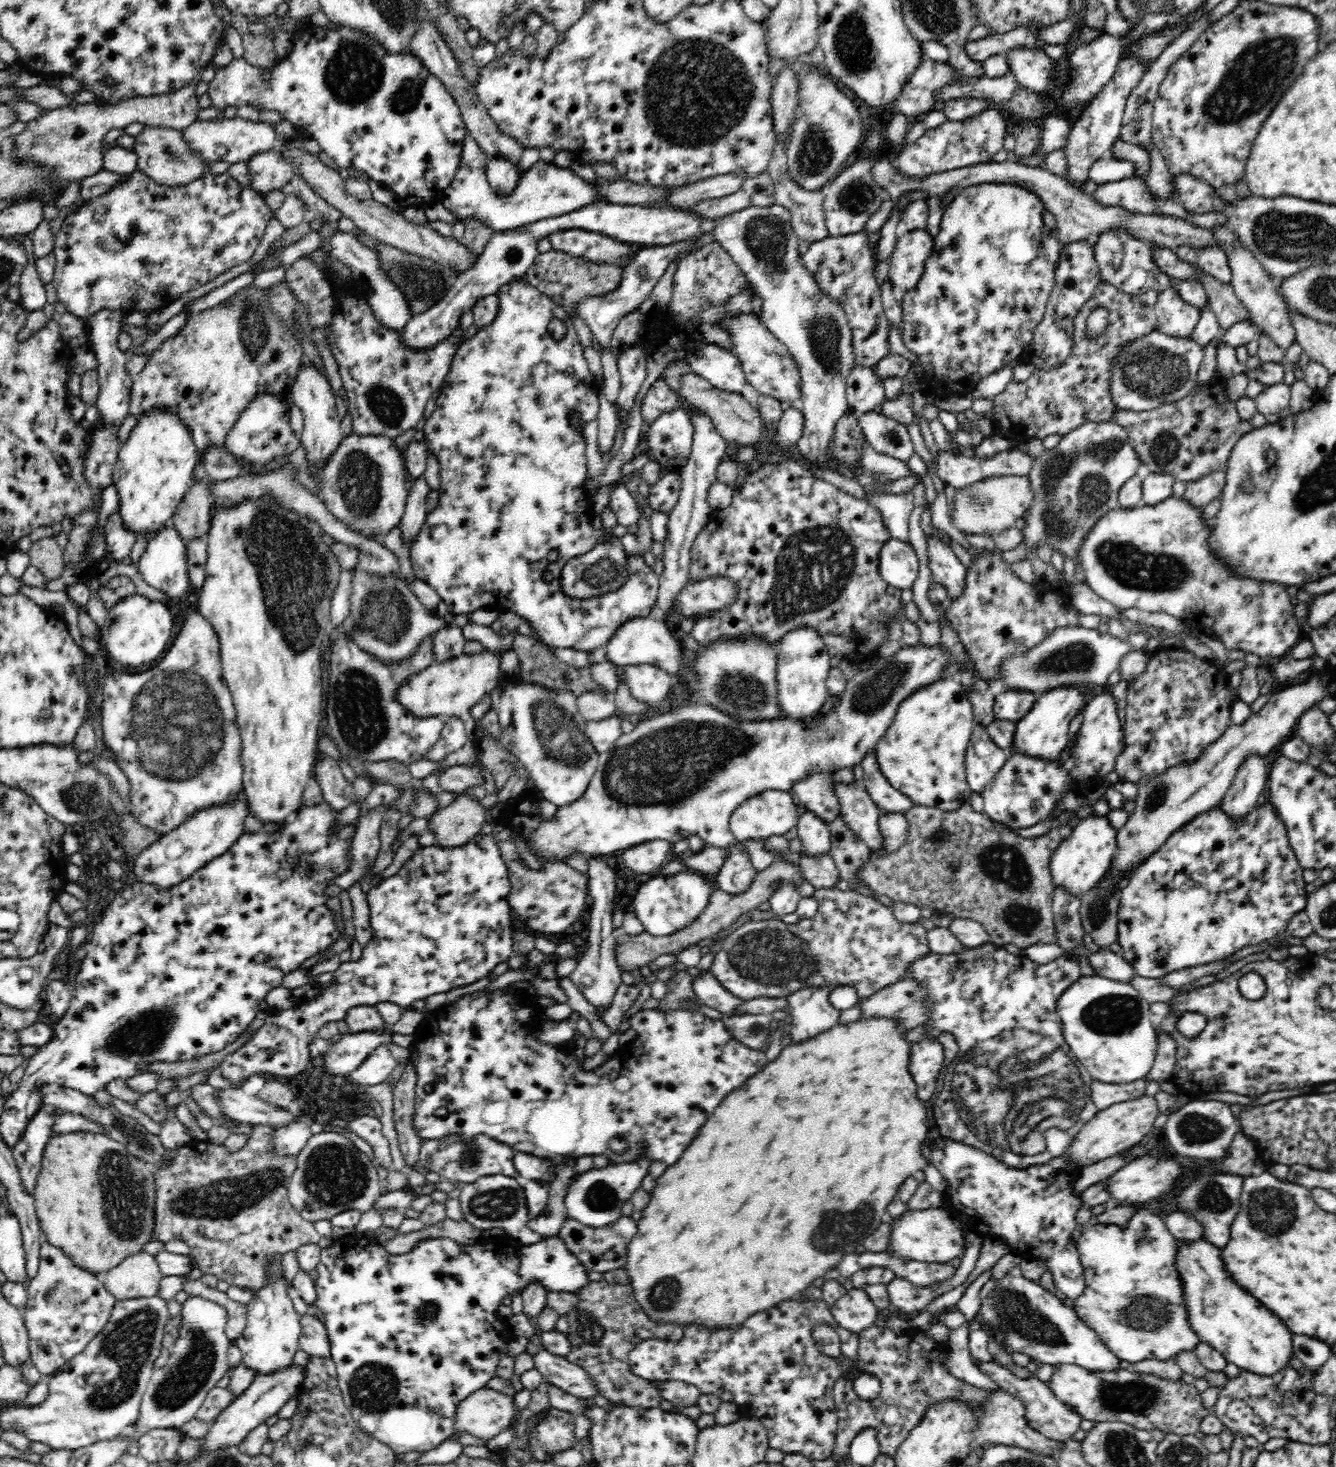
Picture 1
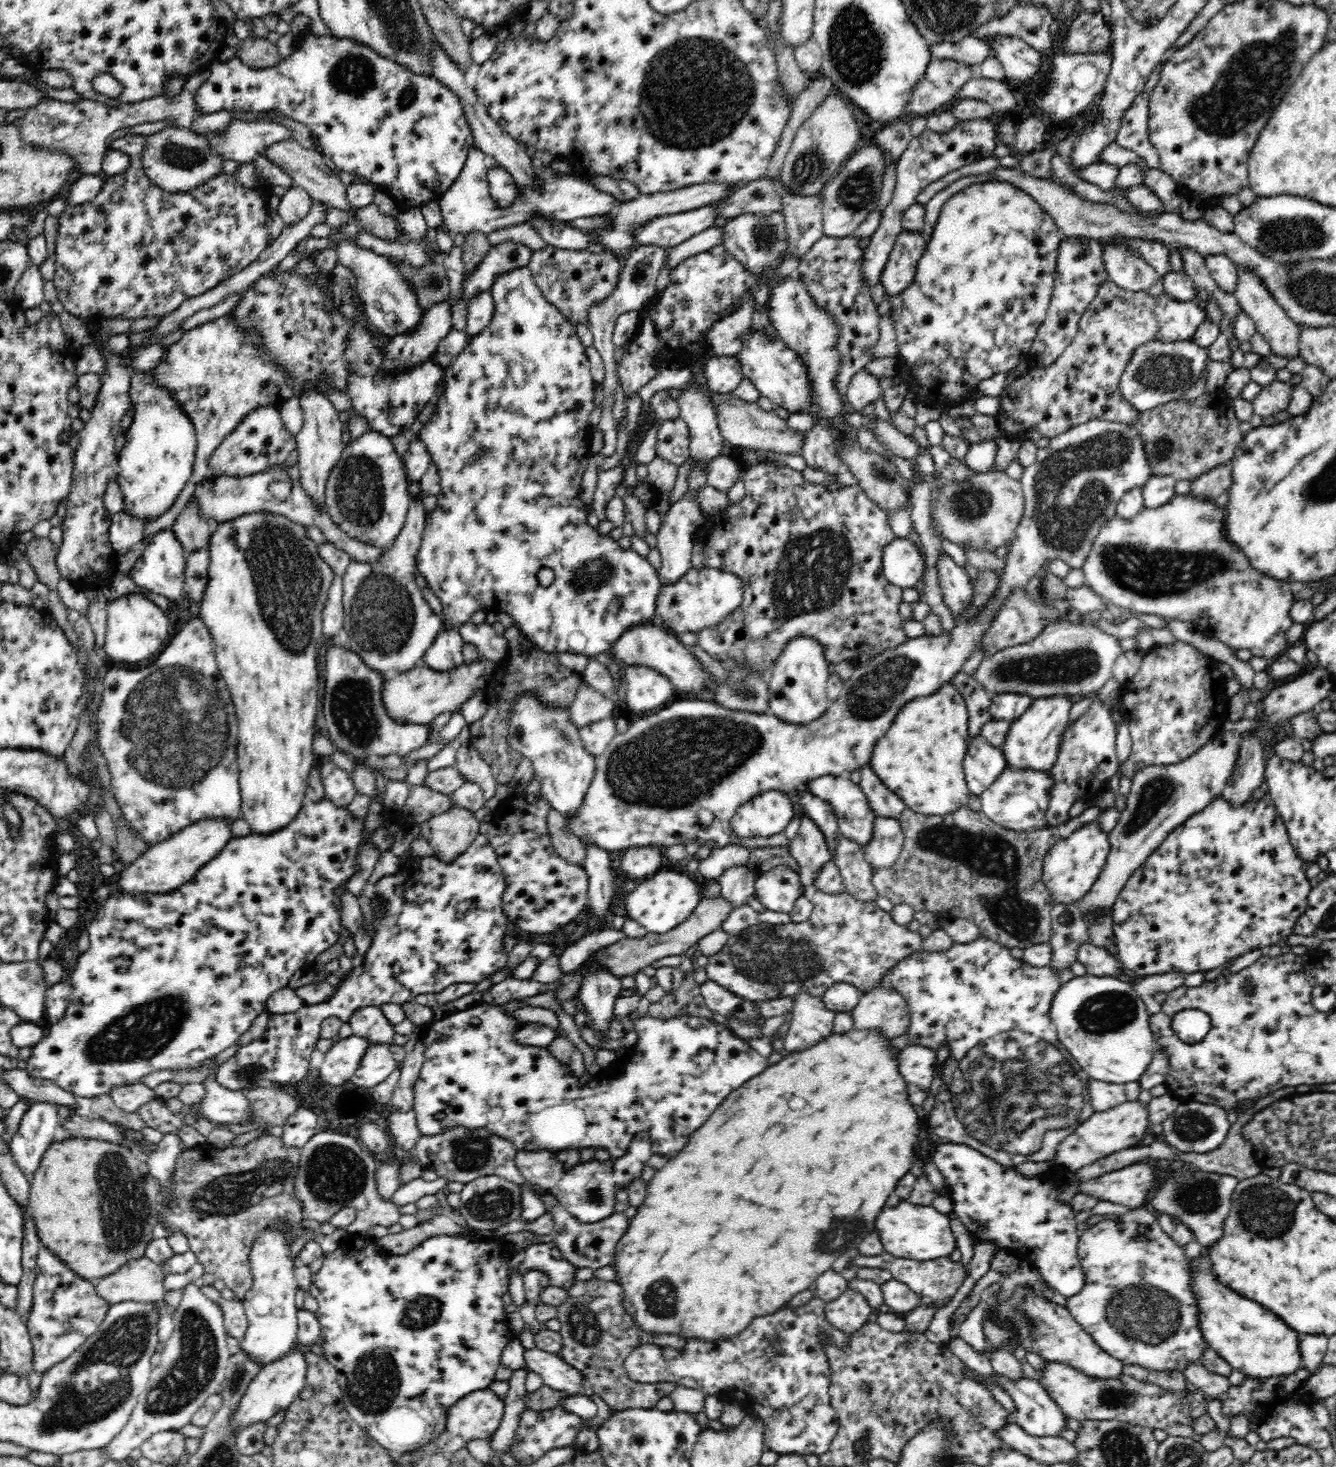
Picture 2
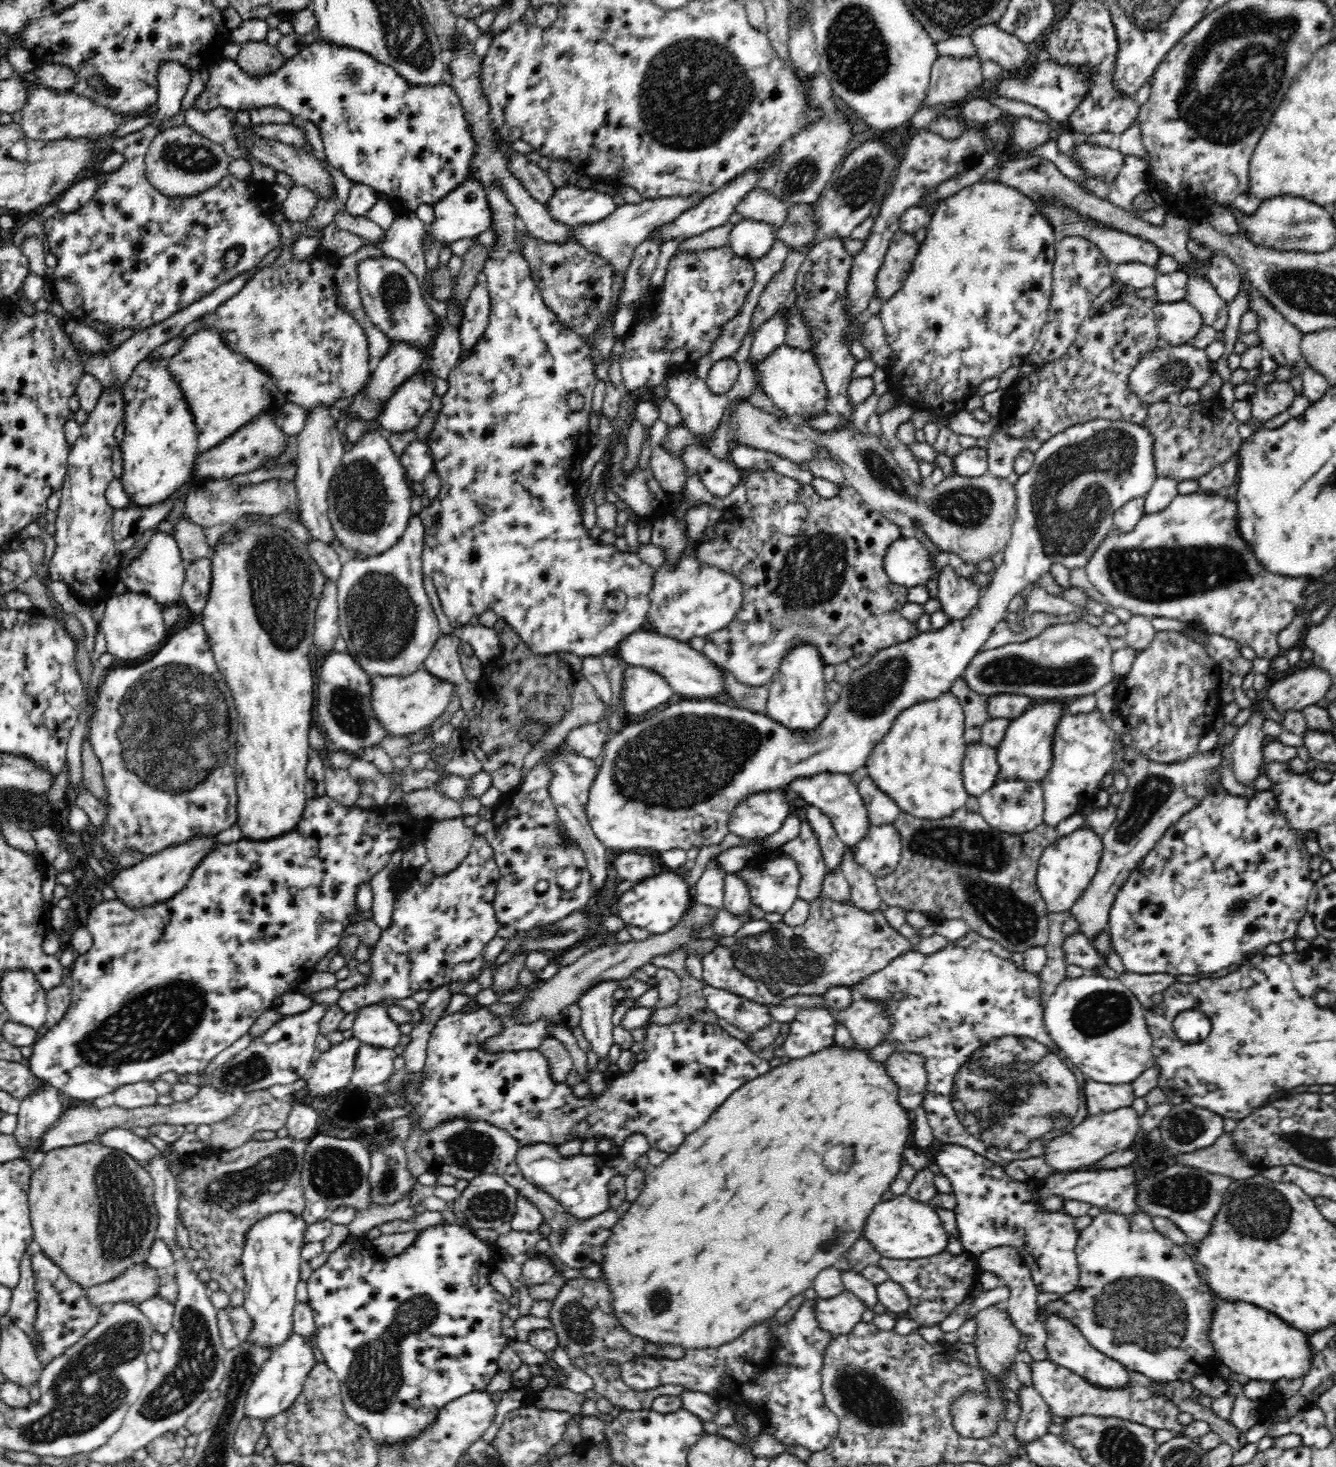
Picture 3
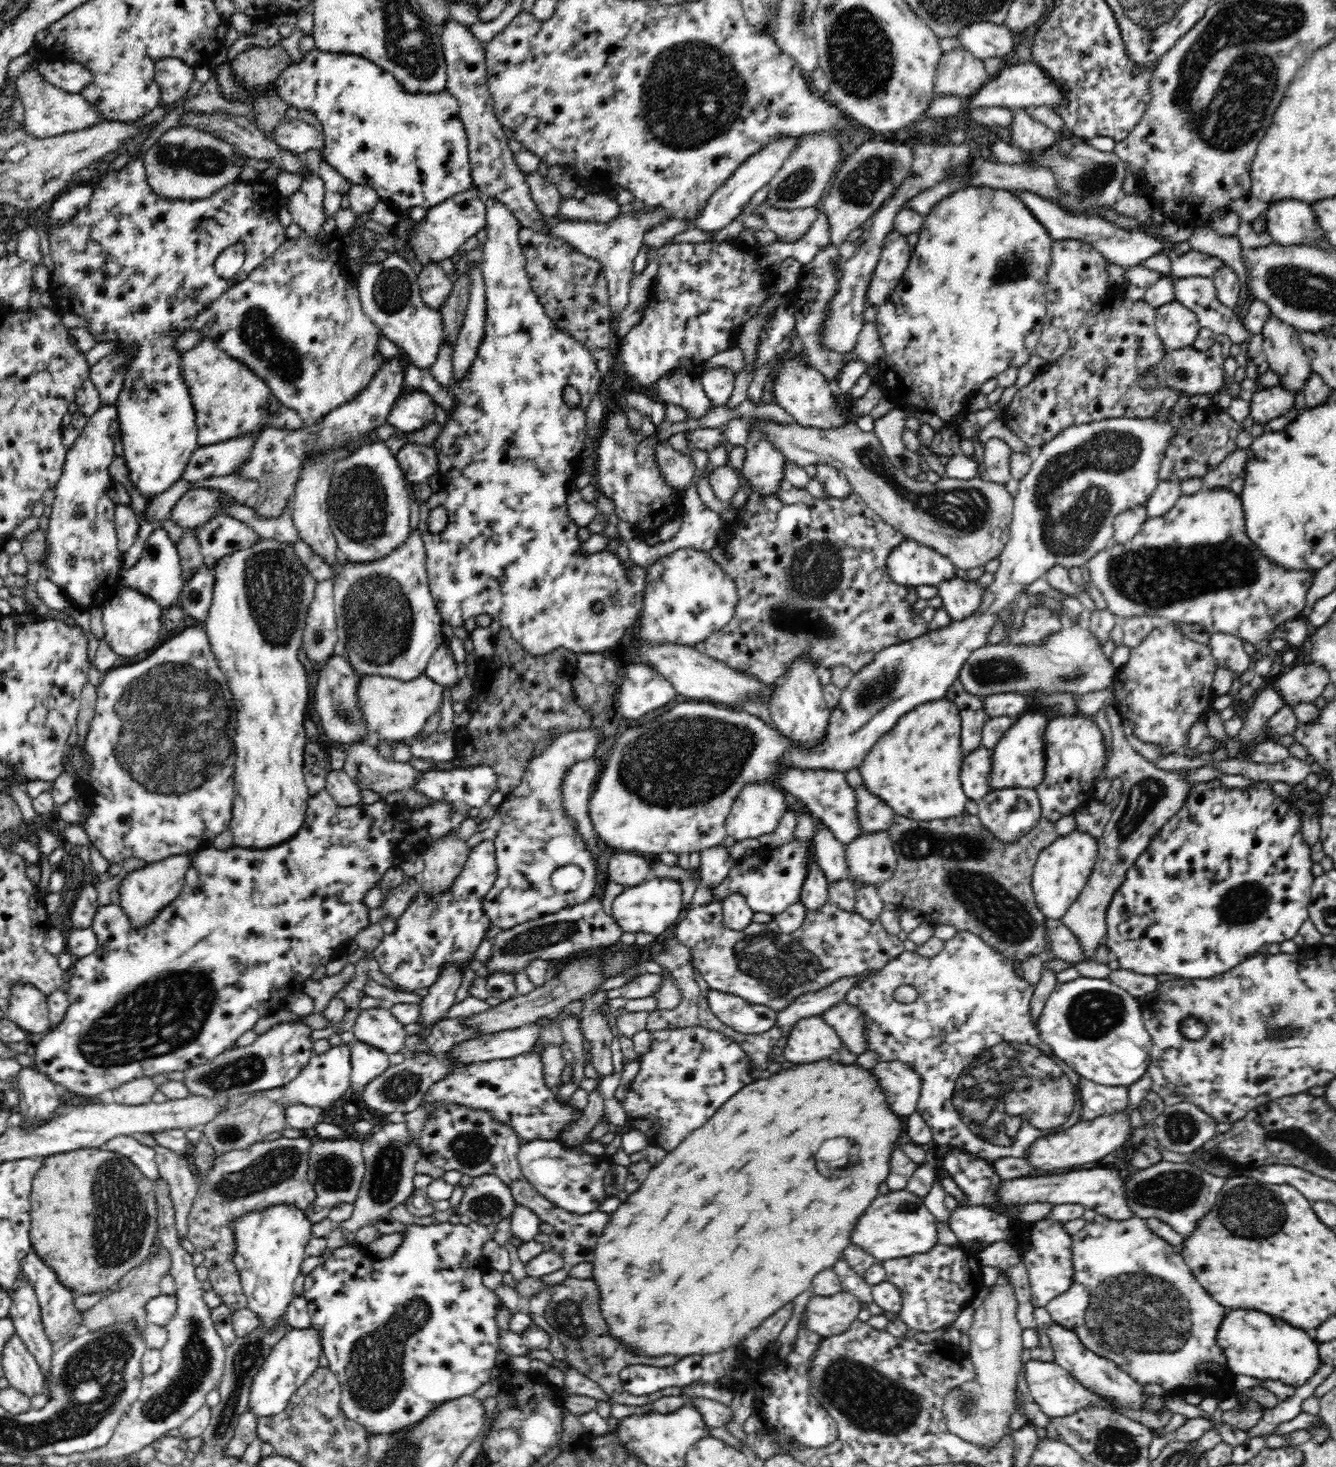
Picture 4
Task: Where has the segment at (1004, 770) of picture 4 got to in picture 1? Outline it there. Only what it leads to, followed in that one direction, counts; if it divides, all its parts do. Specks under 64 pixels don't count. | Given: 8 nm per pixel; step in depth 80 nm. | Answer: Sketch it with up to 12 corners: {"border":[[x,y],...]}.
{"border":[[1090,690],[1038,696],[1014,728],[1011,755],[1056,761]]}

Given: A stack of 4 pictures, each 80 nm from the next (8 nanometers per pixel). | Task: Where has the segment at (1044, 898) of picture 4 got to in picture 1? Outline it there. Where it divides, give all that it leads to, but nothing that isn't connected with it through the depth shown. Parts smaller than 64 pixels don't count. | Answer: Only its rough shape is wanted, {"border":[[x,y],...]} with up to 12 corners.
{"border":[[1090,815],[1050,856],[1052,885],[1080,899],[1106,875],[1116,829]]}

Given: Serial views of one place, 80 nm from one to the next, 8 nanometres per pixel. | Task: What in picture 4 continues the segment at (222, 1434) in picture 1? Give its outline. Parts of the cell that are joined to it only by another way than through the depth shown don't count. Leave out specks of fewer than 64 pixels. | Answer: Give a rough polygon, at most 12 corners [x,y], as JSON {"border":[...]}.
{"border":[[289,1328],[252,1380],[249,1409],[280,1414],[319,1367],[320,1333]]}

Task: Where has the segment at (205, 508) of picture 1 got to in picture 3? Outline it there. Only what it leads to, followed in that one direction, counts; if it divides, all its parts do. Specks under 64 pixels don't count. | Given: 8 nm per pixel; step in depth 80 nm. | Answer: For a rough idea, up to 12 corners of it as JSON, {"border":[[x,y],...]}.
{"border":[[184,517],[176,539],[186,566],[212,555],[204,528]]}

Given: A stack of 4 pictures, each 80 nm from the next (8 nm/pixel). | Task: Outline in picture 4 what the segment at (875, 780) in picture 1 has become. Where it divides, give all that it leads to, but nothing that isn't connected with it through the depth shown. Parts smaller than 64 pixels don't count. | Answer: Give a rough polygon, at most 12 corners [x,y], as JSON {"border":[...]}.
{"border":[[868,789],[855,790],[861,836],[886,831],[895,814]]}

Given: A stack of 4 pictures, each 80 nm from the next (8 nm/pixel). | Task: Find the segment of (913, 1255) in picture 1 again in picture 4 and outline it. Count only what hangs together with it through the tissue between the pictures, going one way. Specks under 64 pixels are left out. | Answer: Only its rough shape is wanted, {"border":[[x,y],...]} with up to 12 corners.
{"border":[[906,1188],[878,1192],[850,1245],[878,1262],[926,1252],[936,1219]]}

